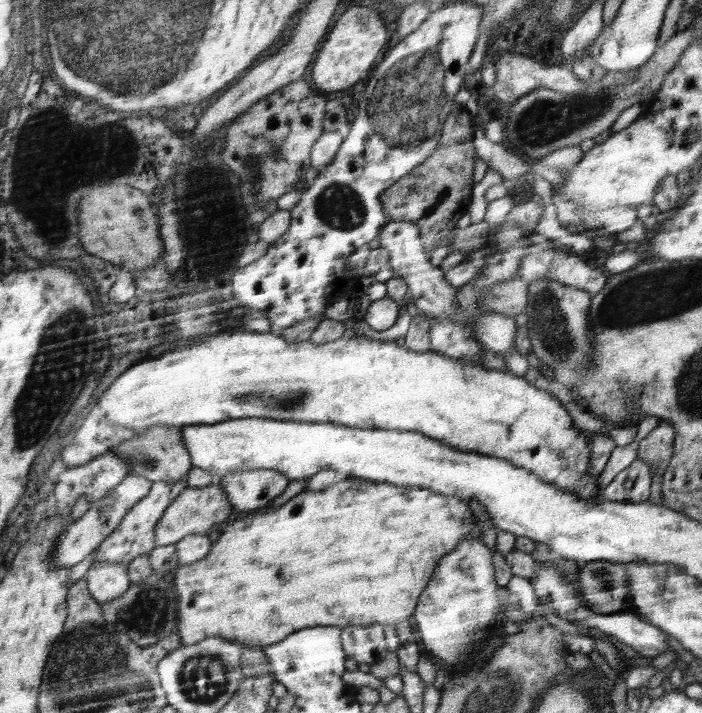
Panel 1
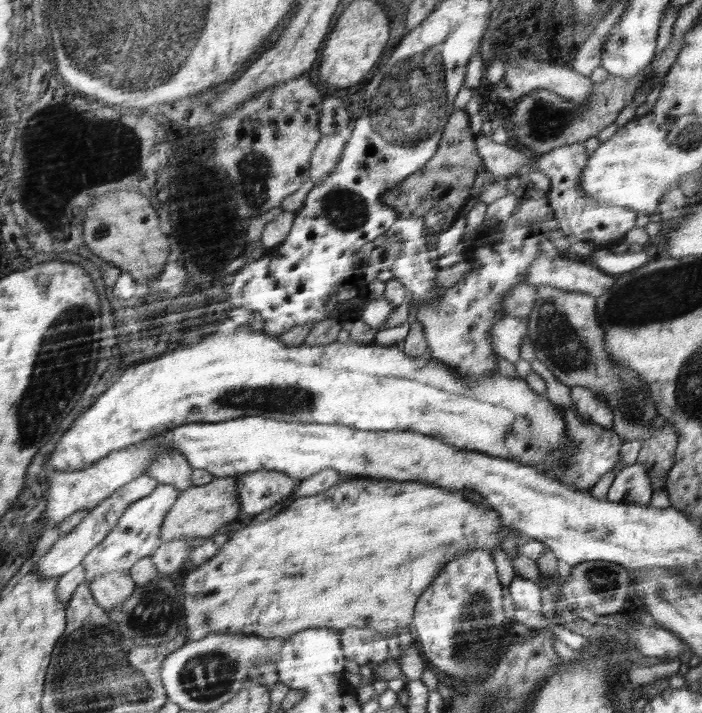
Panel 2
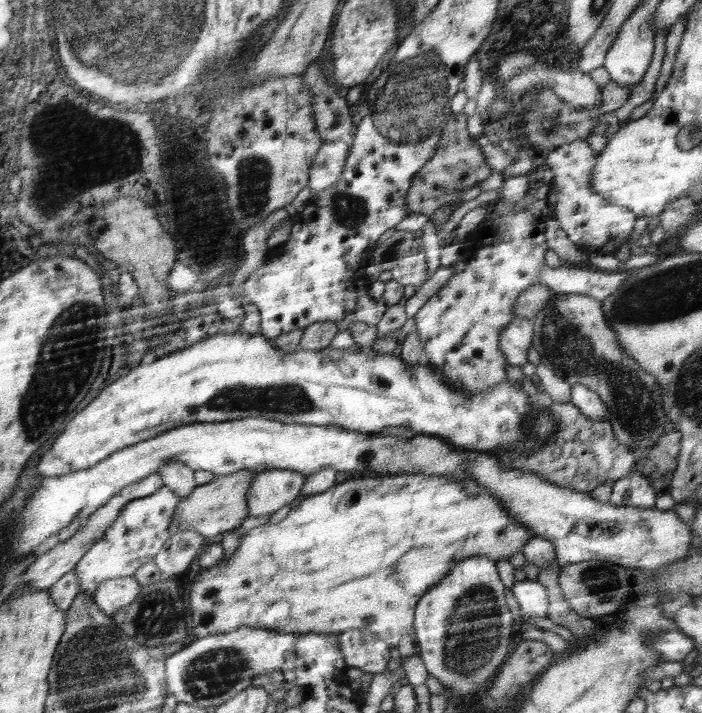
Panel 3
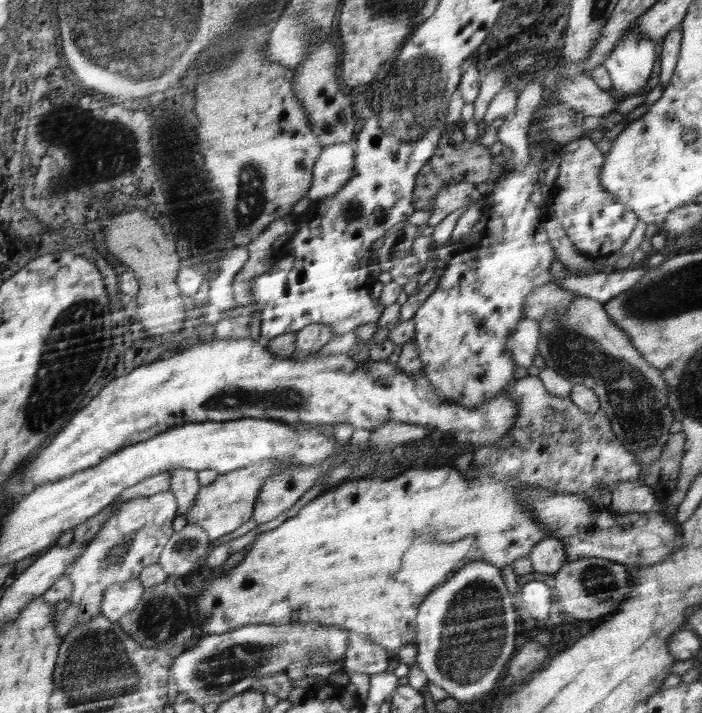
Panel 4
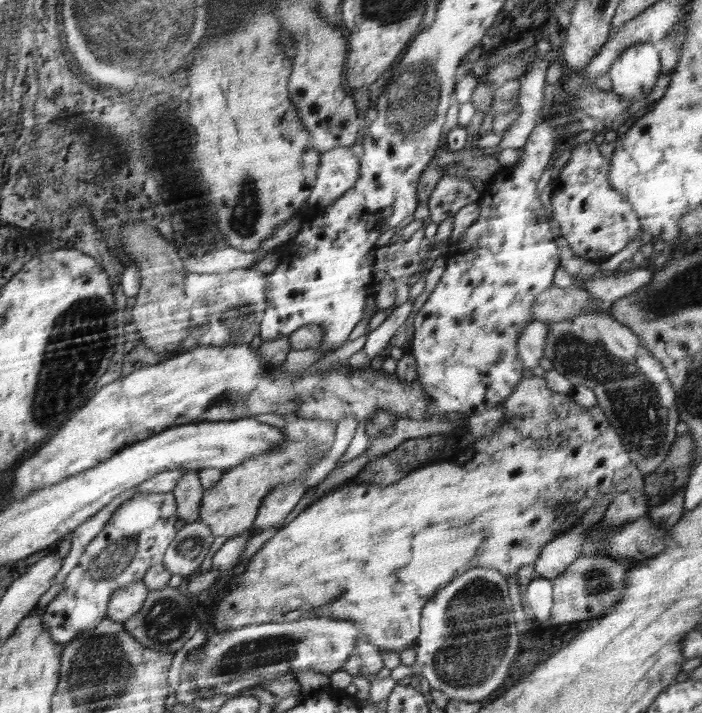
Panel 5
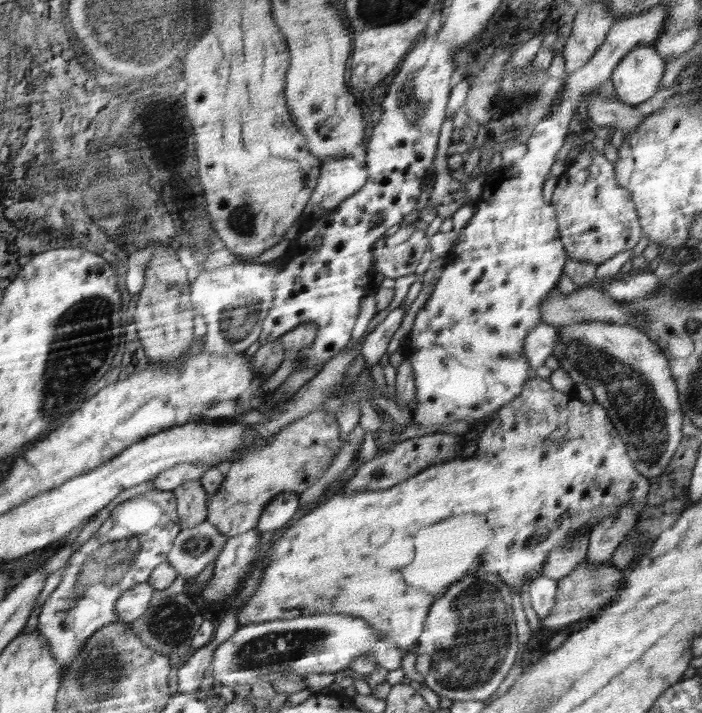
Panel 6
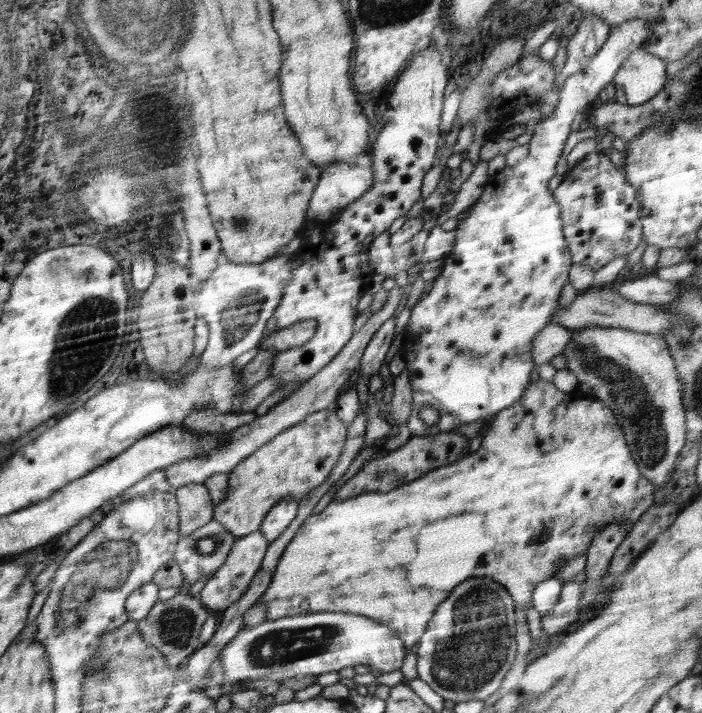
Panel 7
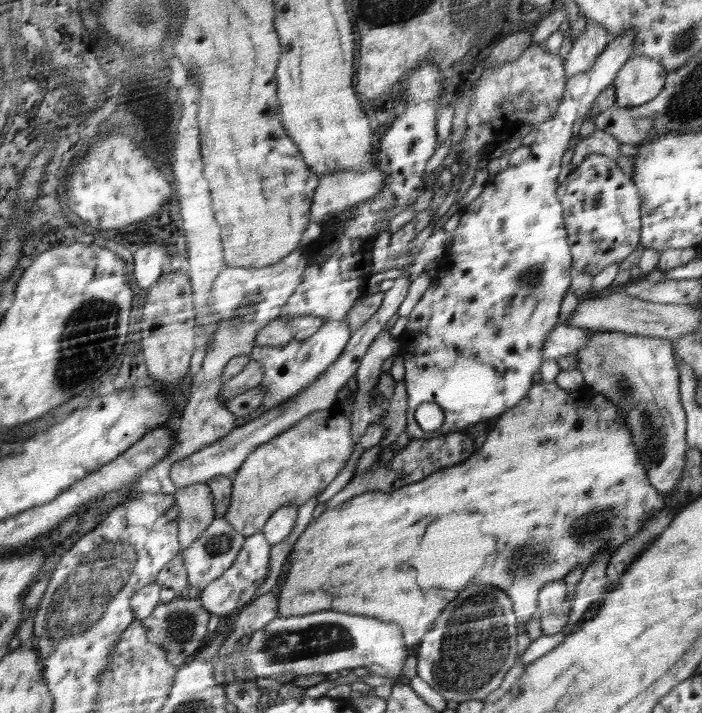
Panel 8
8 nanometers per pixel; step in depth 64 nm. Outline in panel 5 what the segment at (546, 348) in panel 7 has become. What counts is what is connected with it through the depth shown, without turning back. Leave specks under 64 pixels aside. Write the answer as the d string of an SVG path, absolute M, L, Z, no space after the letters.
M537 318L528 322L518 342L518 358L528 369L539 367L540 360L545 358L544 346L548 338L548 325Z

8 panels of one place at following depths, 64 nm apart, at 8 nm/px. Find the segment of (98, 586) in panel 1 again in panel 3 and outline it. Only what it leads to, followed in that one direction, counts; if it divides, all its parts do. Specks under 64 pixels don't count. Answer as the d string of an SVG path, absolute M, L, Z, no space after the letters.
M134 577L112 578L98 584L93 601L104 614L114 616L136 600L140 588L141 584Z

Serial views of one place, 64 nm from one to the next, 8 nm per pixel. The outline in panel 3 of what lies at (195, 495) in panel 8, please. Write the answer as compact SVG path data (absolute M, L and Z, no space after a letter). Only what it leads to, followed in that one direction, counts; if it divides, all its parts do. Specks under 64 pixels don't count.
M168 462L156 473L162 477L164 486L175 492L179 501L186 501L197 488L195 470L184 462Z

